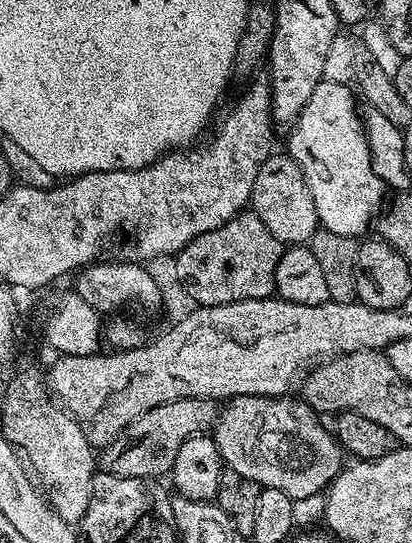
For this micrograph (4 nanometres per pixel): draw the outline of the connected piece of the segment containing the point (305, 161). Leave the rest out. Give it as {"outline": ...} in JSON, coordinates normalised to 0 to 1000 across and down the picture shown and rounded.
{"outline":[[[782,145],[774,157],[765,157],[765,171],[755,171],[745,193],[735,197],[735,208],[726,208],[726,215],[706,230],[704,241],[711,243],[701,249],[697,282],[726,304],[755,366],[765,370],[772,413],[803,429],[876,436],[893,418],[898,424],[908,416],[937,372],[939,346],[900,304],[900,274],[891,267],[881,212],[874,203],[867,206],[864,188],[869,190],[869,184],[850,155]]]}

